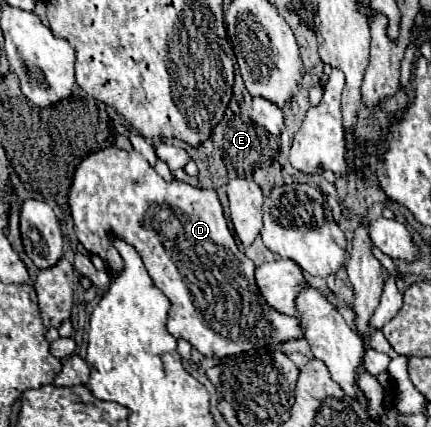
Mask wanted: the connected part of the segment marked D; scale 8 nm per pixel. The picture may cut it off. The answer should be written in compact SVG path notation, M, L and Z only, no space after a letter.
M111 146L89 154L77 166L73 184L69 188L69 208L75 224L73 230L79 242L91 254L105 258L113 274L121 272L123 262L119 252L115 252L115 248L109 244L107 232L113 232L115 236L127 240L139 252L153 284L171 302L167 330L177 340L187 340L203 356L225 358L265 344L285 342L303 336L297 318L279 314L277 310L269 308L261 298L261 292L253 278L255 264L237 248L237 242L227 228L227 220L223 216L223 208L215 190L193 188L181 180L165 182L139 152L127 152Z

